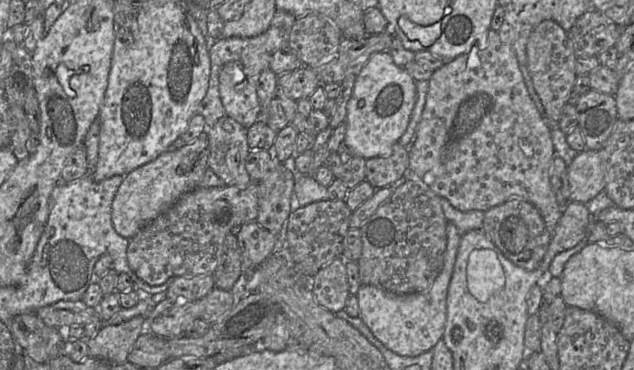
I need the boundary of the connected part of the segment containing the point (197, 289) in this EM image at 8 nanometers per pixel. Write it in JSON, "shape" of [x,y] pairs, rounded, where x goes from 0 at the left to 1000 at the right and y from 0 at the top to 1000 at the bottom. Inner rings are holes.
{"shape":[[[336,741],[306,749],[276,746],[262,784],[262,811],[271,816],[309,814],[322,805],[339,778]]]}

